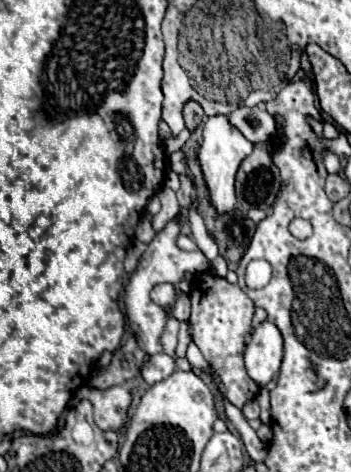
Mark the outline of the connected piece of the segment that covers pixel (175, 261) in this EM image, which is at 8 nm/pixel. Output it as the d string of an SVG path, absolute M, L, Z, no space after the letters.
M173 218L165 230L161 230L151 244L147 244L147 250L145 254L141 256L139 264L137 264L137 270L131 274L127 286L125 286L125 294L123 294L123 302L125 302L125 312L127 312L127 320L129 320L129 328L131 332L135 334L137 338L137 344L139 348L143 348L149 356L151 354L159 354L163 352L163 346L161 346L161 336L165 332L165 326L169 322L169 312L167 308L161 308L157 306L155 302L151 302L149 298L149 292L153 286L161 284L161 282L169 282L169 280L183 280L185 274L203 274L207 270L211 270L211 264L209 260L203 256L203 254L197 254L197 252L183 252L177 248L175 244L175 238L179 236L179 222L177 218Z

